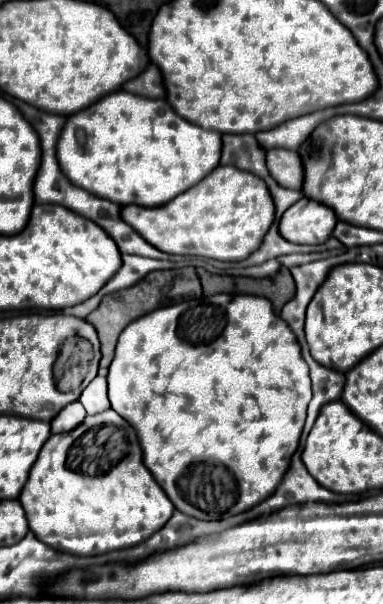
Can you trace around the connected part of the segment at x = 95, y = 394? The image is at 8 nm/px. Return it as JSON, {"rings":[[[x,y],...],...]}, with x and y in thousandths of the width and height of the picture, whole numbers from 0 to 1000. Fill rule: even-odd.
{"rings":[[[251,623],[214,649],[209,666],[219,669],[230,685],[256,685],[287,675],[287,662],[282,662],[282,649],[277,649],[277,626]]]}

